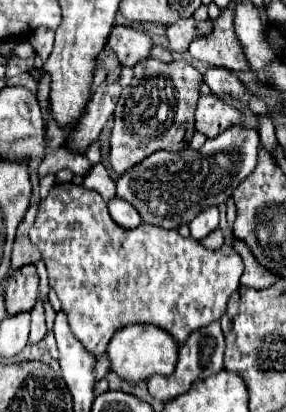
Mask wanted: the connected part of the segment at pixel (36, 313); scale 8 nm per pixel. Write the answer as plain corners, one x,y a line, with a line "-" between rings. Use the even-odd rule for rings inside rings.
37,301
35,307
31,309
31,335
29,341
31,343
39,343
45,337
47,325
45,325
45,313
43,313
43,303

